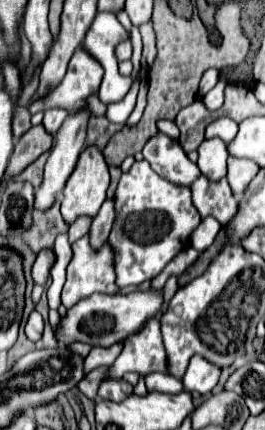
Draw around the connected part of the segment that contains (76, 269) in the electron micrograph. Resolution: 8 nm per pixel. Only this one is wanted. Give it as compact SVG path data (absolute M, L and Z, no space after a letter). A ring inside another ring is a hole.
M87 233L79 241L73 243L73 259L67 265L67 281L65 281L65 287L61 293L61 303L67 309L71 309L75 303L79 303L81 299L85 299L93 293L115 295L115 293L119 293L119 287L115 283L115 249L111 247L109 241L105 241L99 249L91 247L89 233Z

